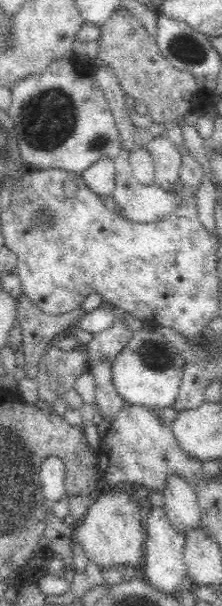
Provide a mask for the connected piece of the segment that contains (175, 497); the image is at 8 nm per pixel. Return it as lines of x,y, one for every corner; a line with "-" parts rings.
172,475
163,490
163,508
167,512
172,526
185,536
186,531
200,527
200,506
196,492
184,481
184,478

